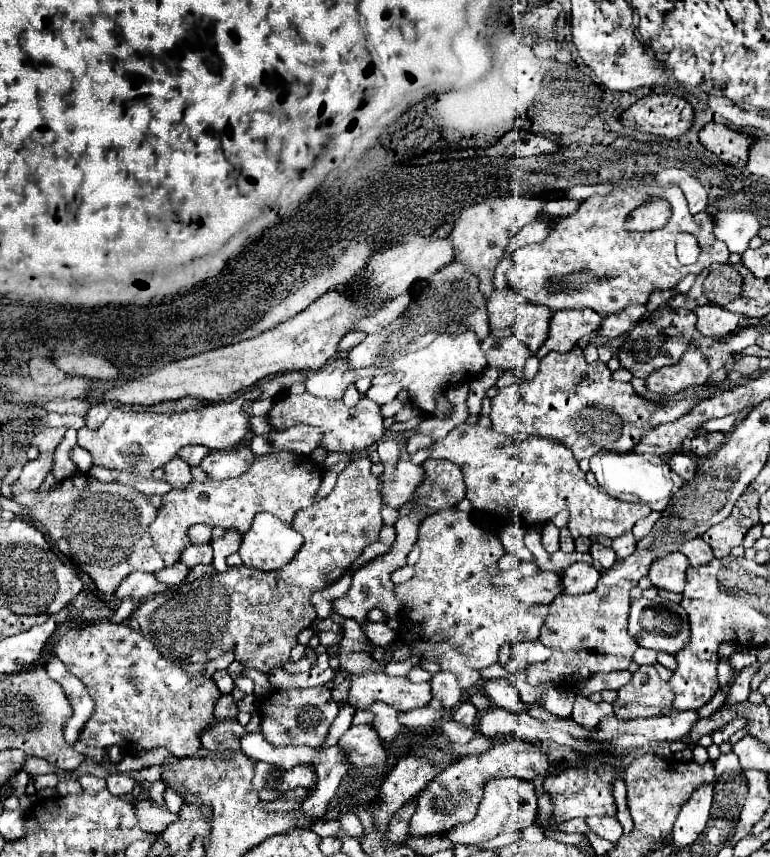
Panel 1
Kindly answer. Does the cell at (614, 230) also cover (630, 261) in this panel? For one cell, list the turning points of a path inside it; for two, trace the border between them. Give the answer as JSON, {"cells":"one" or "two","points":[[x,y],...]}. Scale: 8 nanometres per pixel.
{"cells":"one","points":[[605,251]]}

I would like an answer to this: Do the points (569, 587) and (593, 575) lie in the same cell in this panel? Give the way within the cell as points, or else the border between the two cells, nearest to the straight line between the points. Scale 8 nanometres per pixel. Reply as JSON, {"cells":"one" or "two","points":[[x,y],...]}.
{"cells":"one","points":[[581,585]]}

